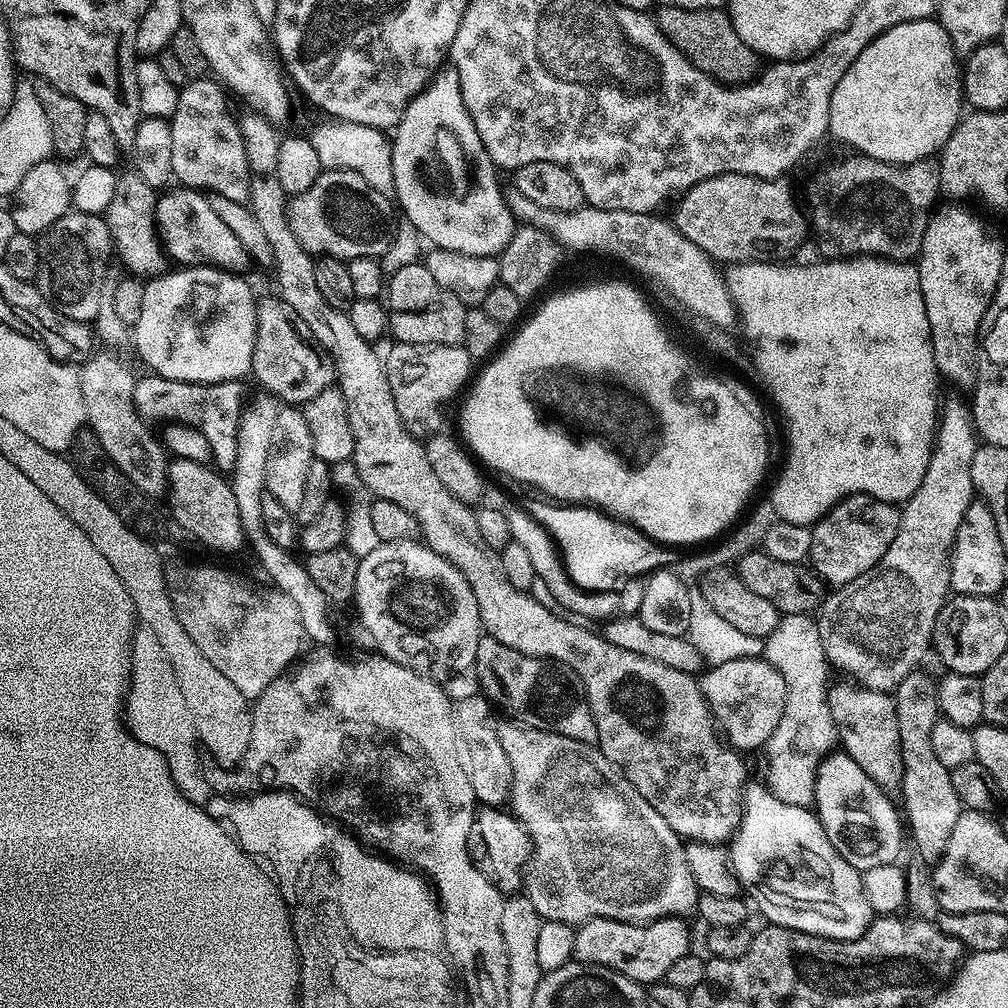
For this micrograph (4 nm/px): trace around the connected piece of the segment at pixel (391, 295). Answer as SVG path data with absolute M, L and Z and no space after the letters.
M422 262L402 266L402 270L387 277L386 304L388 327L393 341L402 344L463 345L466 306L454 294L450 294L450 290L438 286L438 282L434 282L430 270Z

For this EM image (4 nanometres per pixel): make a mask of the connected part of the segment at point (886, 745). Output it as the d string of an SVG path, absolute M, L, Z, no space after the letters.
M848 678L829 683L828 705L830 718L834 718L839 747L854 758L883 792L899 793L902 782L902 754L898 738L898 710L889 693L875 692Z

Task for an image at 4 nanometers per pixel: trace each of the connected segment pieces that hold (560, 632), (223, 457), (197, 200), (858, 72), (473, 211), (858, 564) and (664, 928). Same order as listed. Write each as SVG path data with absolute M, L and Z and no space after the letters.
M253 115L240 116L238 120L250 173L247 207L258 218L270 242L276 284L280 287L277 288L279 296L290 302L290 307L301 316L306 326L310 326L314 338L318 338L318 342L328 351L334 362L335 386L345 396L349 428L353 434L353 454L350 460L360 476L361 485L368 487L375 499L398 502L402 510L410 510L410 514L414 514L420 526L423 543L455 565L470 582L470 590L474 590L474 598L478 601L480 626L487 635L524 655L564 663L581 676L598 730L596 744L600 753L628 779L630 786L634 786L634 790L638 790L642 798L646 798L646 802L650 802L650 806L654 806L654 810L658 810L658 814L662 814L662 818L666 818L666 822L681 838L718 845L731 841L742 815L746 783L744 764L740 761L741 753L722 739L716 717L708 708L697 677L691 672L670 670L662 666L662 662L650 662L650 658L630 654L630 650L622 650L622 646L606 642L599 631L591 632L590 629L583 628L583 623L573 622L567 615L555 616L551 612L553 609L543 599L535 600L531 591L520 592L510 586L510 582L506 582L499 551L492 549L479 537L473 505L465 504L450 489L442 486L438 474L434 474L434 466L430 466L430 458L426 458L424 444L406 430L398 414L398 406L394 406L394 394L390 394L390 382L384 373L381 353L372 352L373 345L354 330L347 311L330 306L318 290L317 280L314 278L315 259L312 253L304 249L302 242L294 238L294 230L290 230L290 197L284 193L282 182L278 182L276 177L281 133L276 133L277 125L264 115Z
M178 380L178 414L176 422L194 426L210 442L211 463L221 473L231 473L238 454L238 432L246 409L245 385L238 380L223 380L217 384L191 384Z
M175 187L163 191L156 201L156 232L165 255L183 267L204 265L236 272L246 264L249 265L250 259L243 246L214 213L209 197L199 189Z
M939 19L915 20L914 22L902 22L890 26L890 30L878 34L878 38L874 38L874 42L870 42L870 46L866 46L866 50L862 50L862 54L858 54L858 58L854 58L850 70L846 70L846 74L842 74L842 79L838 81L838 86L834 86L834 94L830 98L828 136L831 139L841 140L844 144L849 144L852 147L849 149L855 150L859 155L869 156L887 164L913 164L919 160L935 157L950 138L950 134L954 134L966 108L962 64L959 59L956 61L956 56L958 57L958 50L948 37L948 32L940 25Z
M441 67L424 89L408 102L391 141L395 203L403 219L405 216L408 219L405 221L425 241L429 240L429 245L479 256L496 256L503 252L514 231L514 217L506 193L500 189L497 166L478 134L478 126L474 126L474 118L470 118L466 110L466 102L462 102L462 86L455 68Z
M857 494L839 500L828 511L827 516L811 525L812 541L810 542L810 568L825 585L833 589L843 584L854 582L866 570L870 570L886 554L894 534L898 534L900 525L900 508L887 504L873 496Z
M679 915L663 916L646 924L627 924L625 920L594 918L576 928L575 959L581 964L597 964L614 970L641 986L663 981L671 964L689 955L687 919Z

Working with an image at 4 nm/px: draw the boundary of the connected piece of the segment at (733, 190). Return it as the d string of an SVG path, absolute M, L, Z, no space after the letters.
M746 174L706 178L675 201L676 213L670 216L670 223L721 265L771 261L775 252L794 251L804 232L806 236L805 213L792 201L792 192L784 183L783 179L763 180Z

